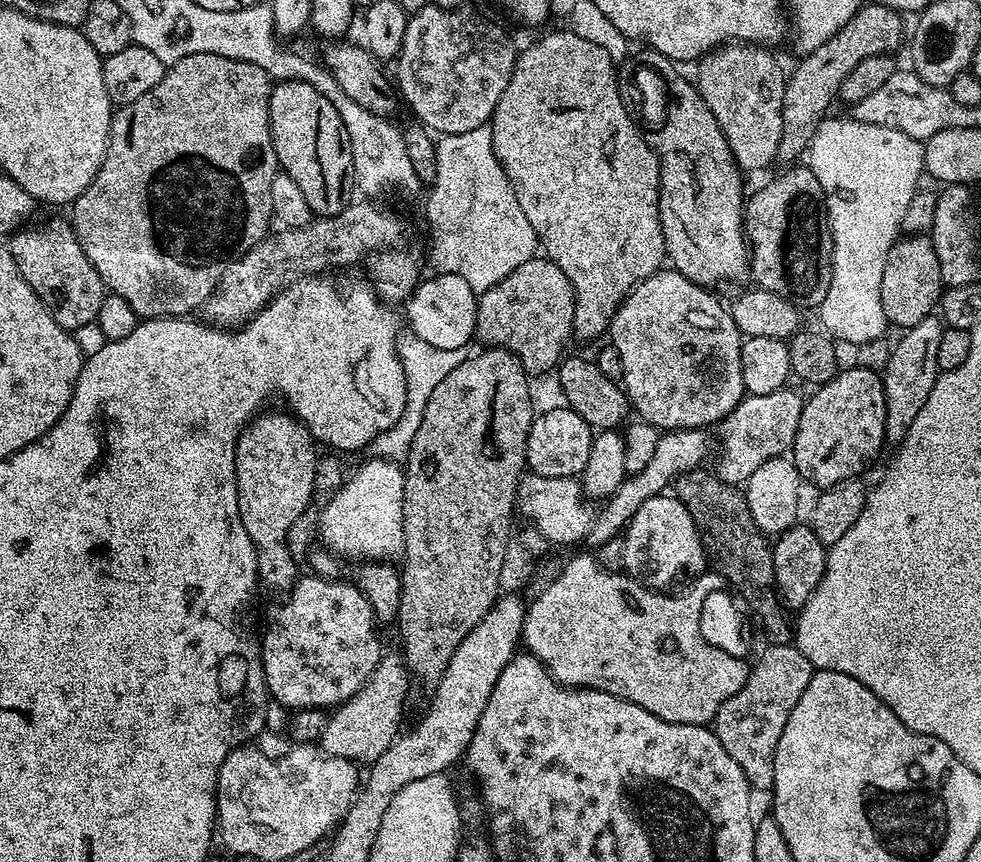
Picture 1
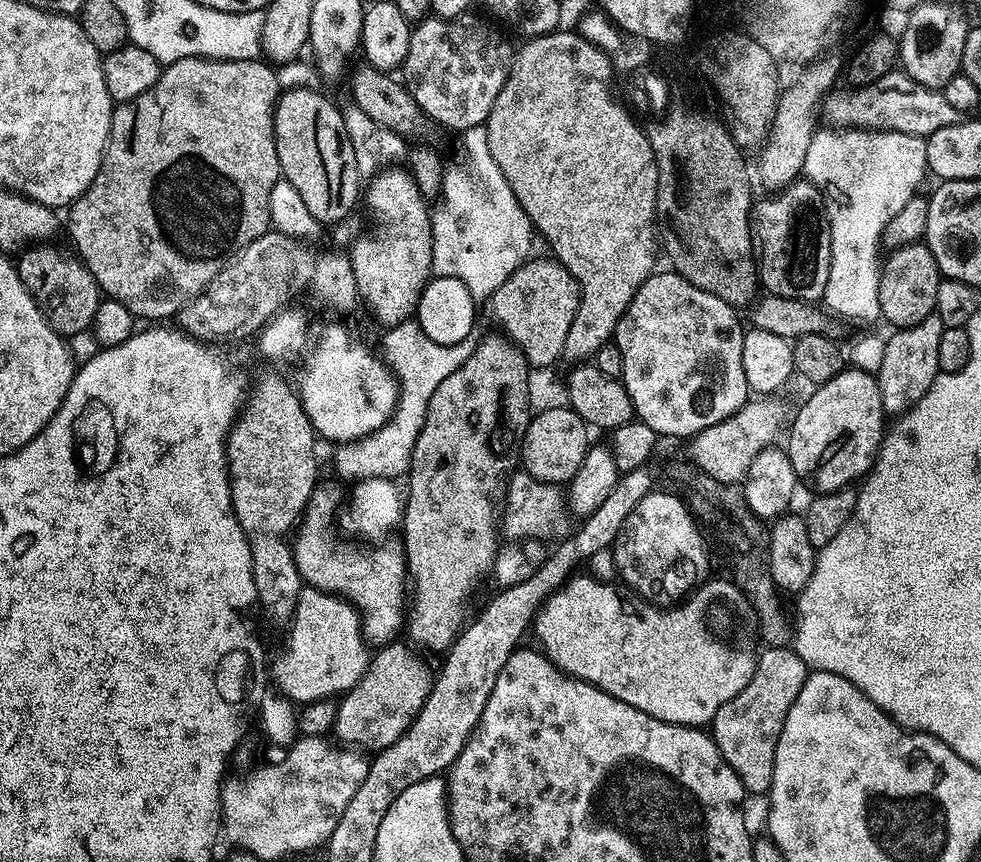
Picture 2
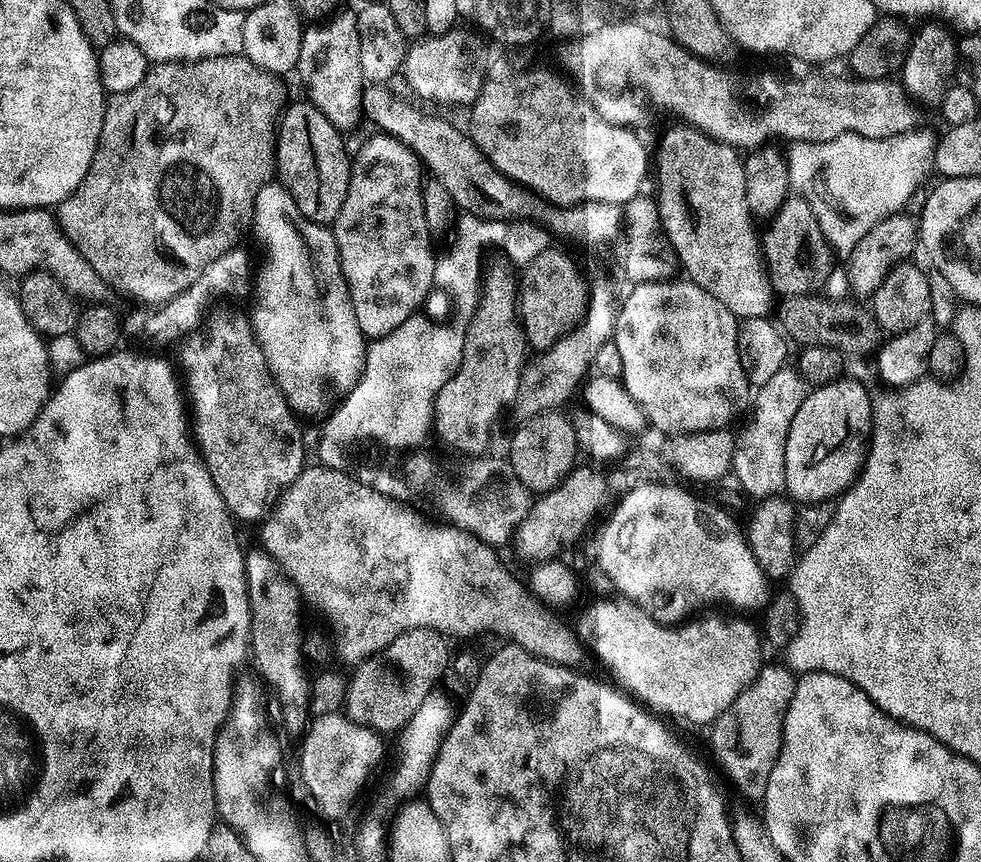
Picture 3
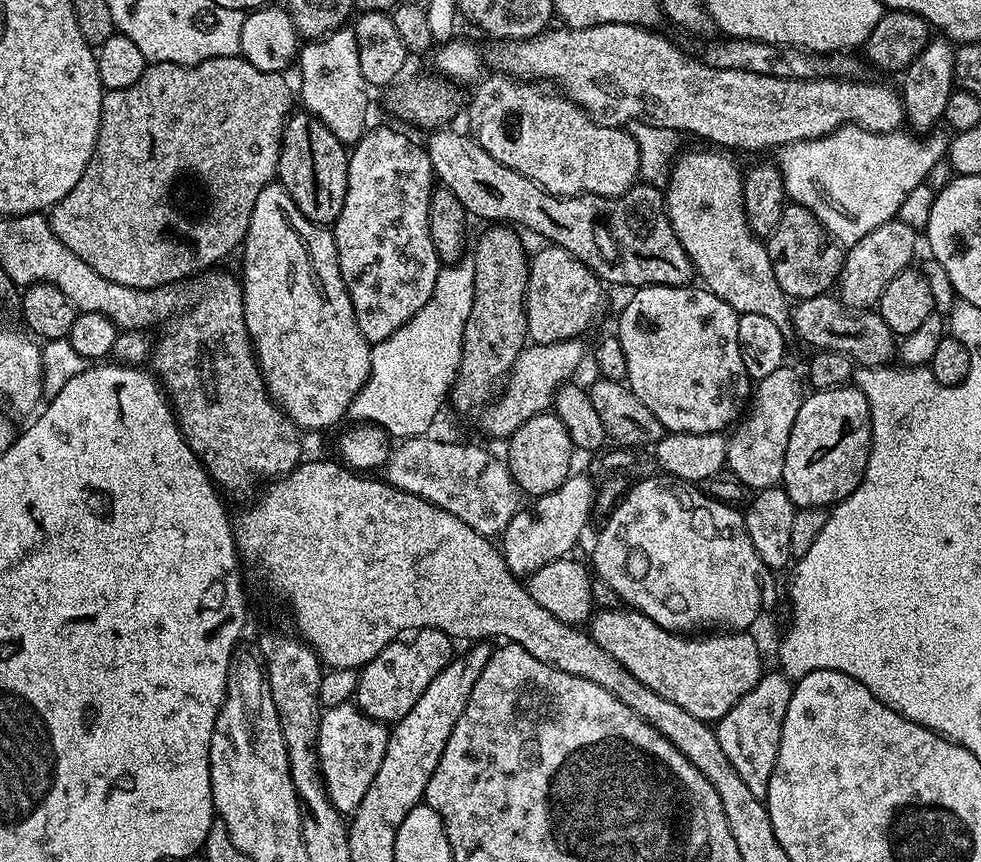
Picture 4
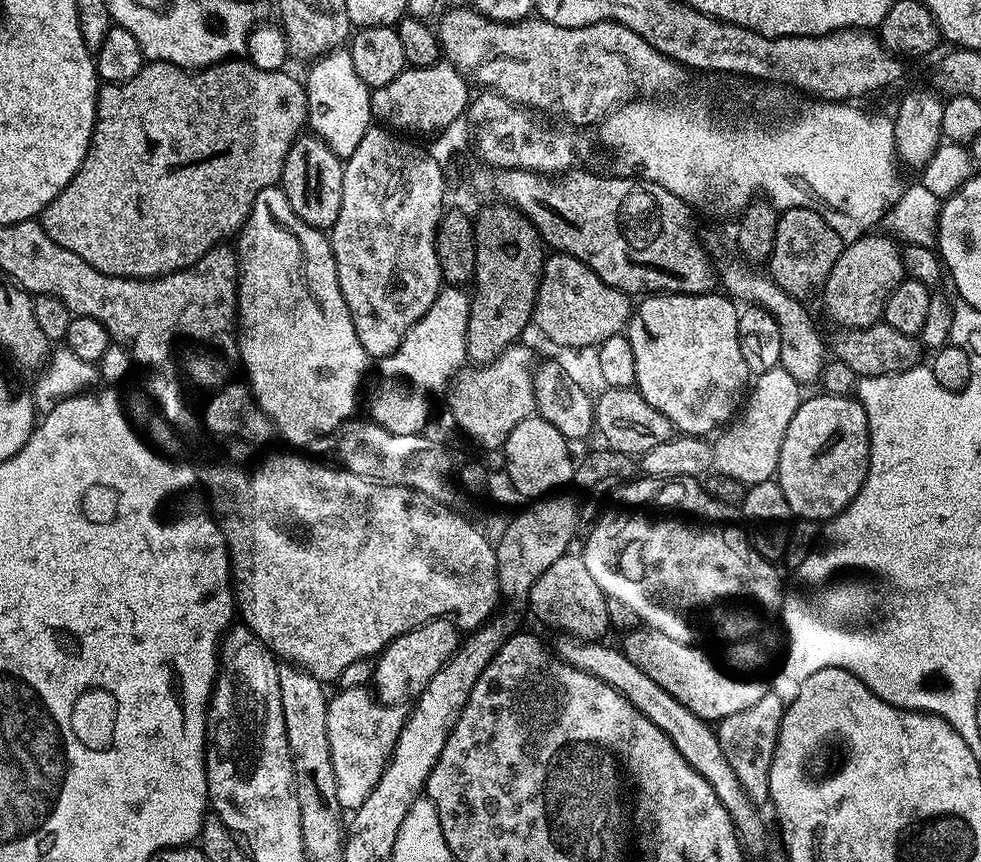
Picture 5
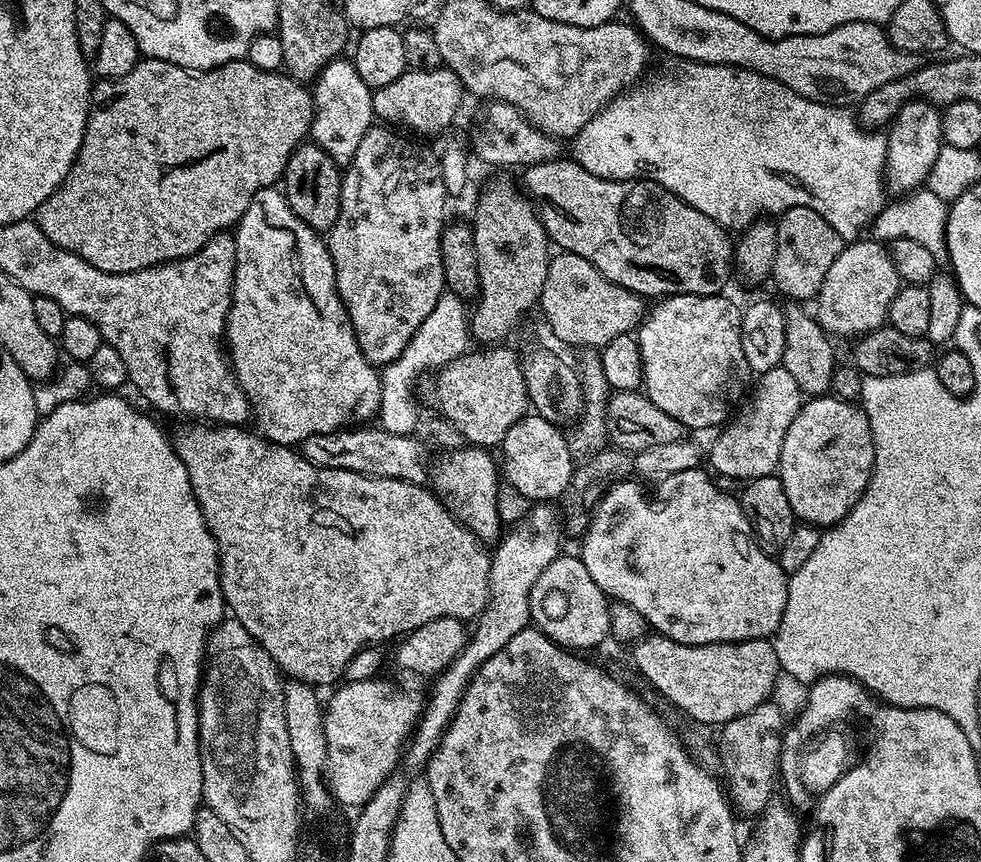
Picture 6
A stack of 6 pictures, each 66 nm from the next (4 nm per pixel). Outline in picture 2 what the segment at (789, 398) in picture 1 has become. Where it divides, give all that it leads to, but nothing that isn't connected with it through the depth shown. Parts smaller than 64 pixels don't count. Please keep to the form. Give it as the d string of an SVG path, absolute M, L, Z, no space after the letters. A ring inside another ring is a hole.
M756 398L743 404L733 416L702 430L691 437L691 463L701 468L710 478L723 484L740 484L744 480L748 467L760 451L775 445L776 440L776 412L763 399Z

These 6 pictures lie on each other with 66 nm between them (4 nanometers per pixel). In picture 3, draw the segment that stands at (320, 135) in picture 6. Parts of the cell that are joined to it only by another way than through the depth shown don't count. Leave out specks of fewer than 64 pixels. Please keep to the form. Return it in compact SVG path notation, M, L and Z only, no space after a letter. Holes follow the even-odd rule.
M333 11L319 22L312 22L312 25L309 23L303 29L298 75L308 87L307 99L322 110L326 118L330 118L335 128L347 130L362 120L366 81L362 74L362 49L358 42L356 12L338 11Z

